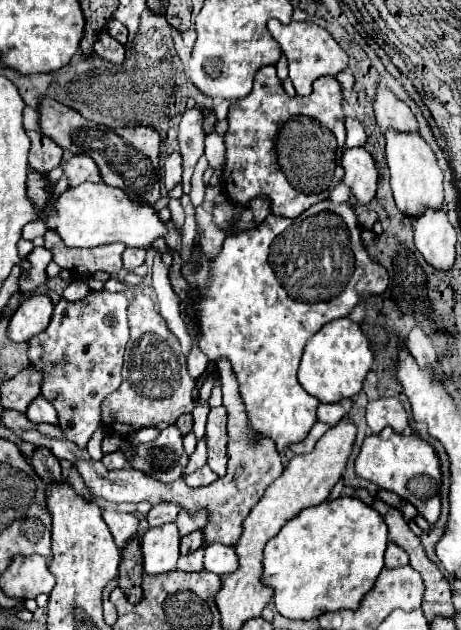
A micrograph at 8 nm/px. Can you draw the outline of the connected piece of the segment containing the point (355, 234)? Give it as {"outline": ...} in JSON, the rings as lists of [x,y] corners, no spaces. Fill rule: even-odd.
{"outline":[[[332,201],[312,205],[294,219],[268,215],[256,229],[226,237],[222,251],[214,259],[206,259],[202,253],[196,263],[192,255],[182,267],[182,275],[188,285],[198,291],[194,293],[194,301],[200,309],[196,313],[200,349],[210,361],[216,361],[218,357],[230,359],[240,383],[240,395],[246,405],[250,425],[276,441],[278,451],[290,443],[302,441],[316,423],[318,399],[308,395],[296,379],[304,345],[326,323],[346,317],[358,305],[360,295],[380,295],[388,285],[386,269],[368,257],[360,241],[356,213],[348,203]]]}

